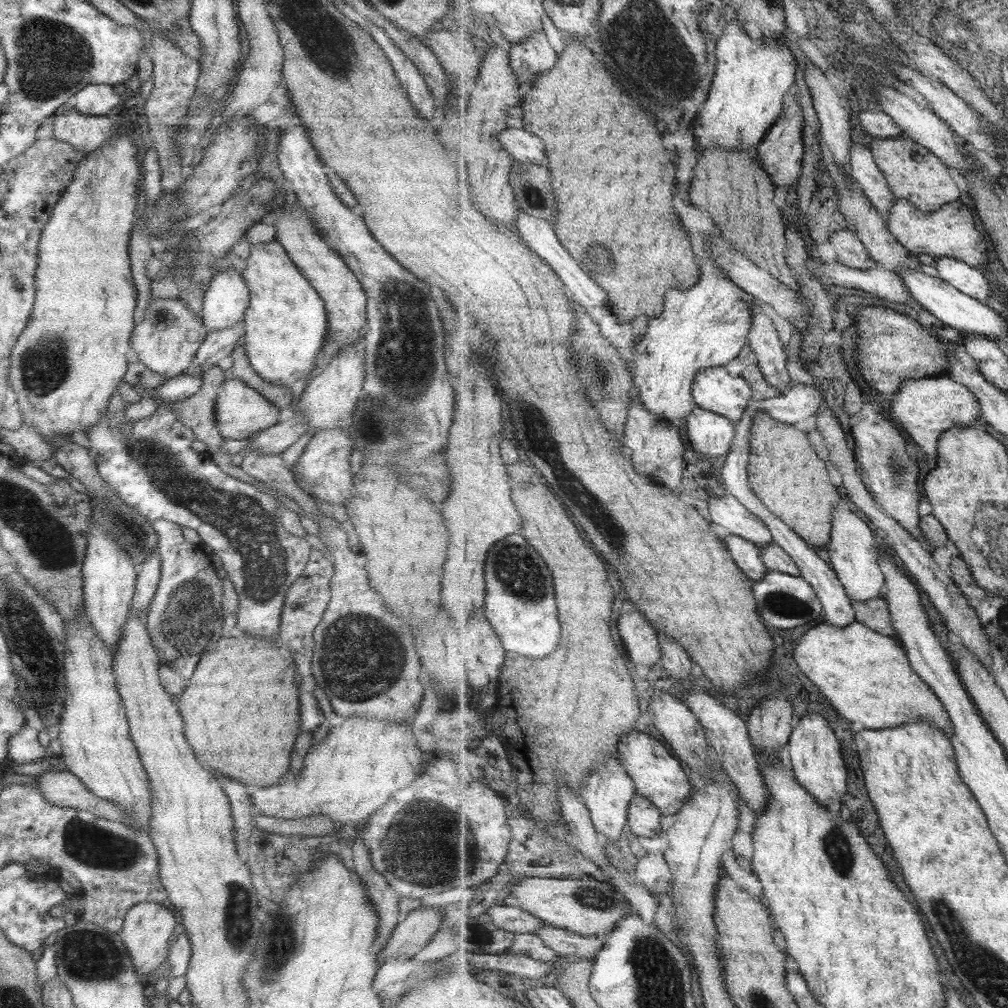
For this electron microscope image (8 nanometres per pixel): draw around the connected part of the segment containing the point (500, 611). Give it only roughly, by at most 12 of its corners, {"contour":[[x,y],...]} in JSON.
{"contour":[[515,534],[487,556],[487,619],[508,652],[562,641],[554,575]]}

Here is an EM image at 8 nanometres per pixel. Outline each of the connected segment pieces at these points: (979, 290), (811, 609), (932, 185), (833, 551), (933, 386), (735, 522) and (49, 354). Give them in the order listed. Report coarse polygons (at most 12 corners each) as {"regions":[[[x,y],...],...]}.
{"regions":[[[949,257],[934,259],[943,281],[989,302],[984,268]],[[768,570],[754,581],[765,624],[808,627],[824,621],[803,577]],[[908,136],[869,146],[897,199],[932,213],[965,196]],[[842,499],[826,547],[853,600],[882,597],[877,536]],[[948,374],[905,381],[890,418],[938,462],[938,440],[982,418]],[[735,496],[709,498],[705,513],[761,549],[773,542],[765,521]],[[129,128],[85,153],[36,246],[9,356],[49,444],[122,382],[142,177]]]}

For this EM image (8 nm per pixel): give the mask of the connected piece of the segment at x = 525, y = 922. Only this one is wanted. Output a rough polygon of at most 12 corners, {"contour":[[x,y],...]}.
{"contour":[[493,905],[491,922],[533,934],[545,922],[520,907]]}

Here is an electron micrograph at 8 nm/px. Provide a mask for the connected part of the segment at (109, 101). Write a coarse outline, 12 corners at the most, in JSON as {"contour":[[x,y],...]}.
{"contour":[[90,84],[75,94],[73,110],[103,116],[120,95],[108,84]]}

